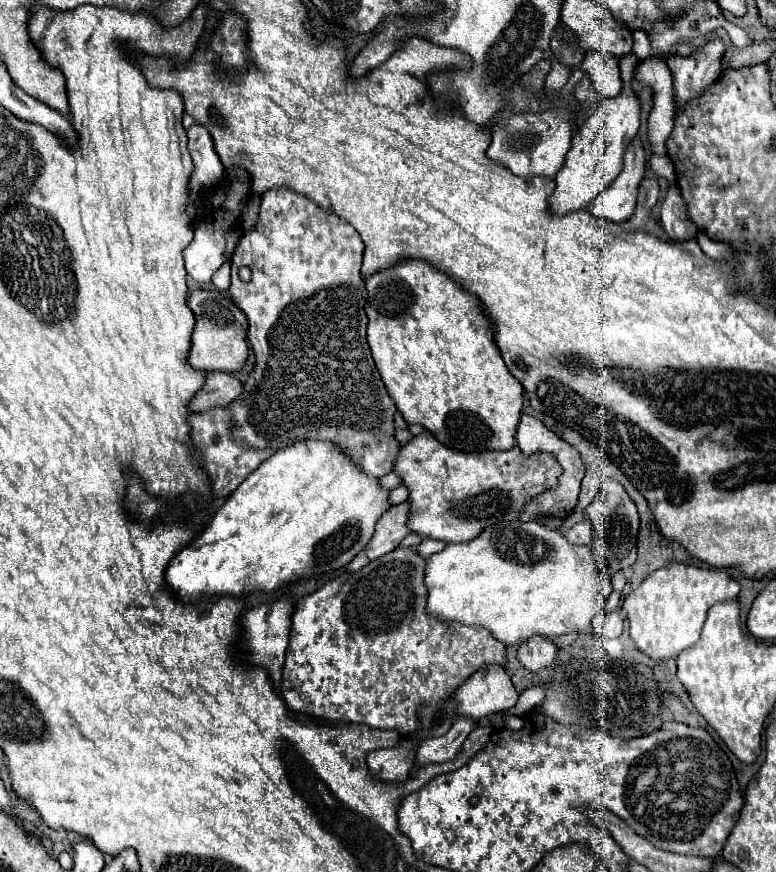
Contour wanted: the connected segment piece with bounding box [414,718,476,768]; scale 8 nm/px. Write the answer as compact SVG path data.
M458 718L444 736L420 740L416 750L416 762L414 762L416 768L454 760L462 748L462 742L466 740L466 736L474 726L476 722L470 722L468 718Z

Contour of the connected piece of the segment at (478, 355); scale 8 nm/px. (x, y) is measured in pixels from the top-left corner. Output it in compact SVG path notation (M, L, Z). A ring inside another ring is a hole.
M404 260L402 264L382 270L374 276L370 276L366 280L366 290L368 290L368 304L366 304L366 314L368 314L368 346L372 350L372 358L376 362L376 368L380 372L380 378L390 394L390 398L394 400L396 408L402 412L404 420L408 424L420 424L424 426L432 436L436 436L438 442L442 442L444 446L450 446L456 450L456 442L458 442L458 450L460 452L490 452L490 450L512 450L516 440L516 426L520 422L520 412L522 412L522 384L508 372L498 346L494 344L494 334L492 334L492 326L490 320L480 312L480 302L476 296L472 296L470 292L462 290L460 286L454 284L454 280L450 280L448 276L444 276L442 272L438 272L434 266L422 262L422 260Z

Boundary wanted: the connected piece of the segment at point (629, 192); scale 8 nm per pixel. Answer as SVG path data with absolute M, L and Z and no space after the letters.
M636 138L630 142L624 154L624 170L606 190L602 190L602 194L598 194L594 204L588 208L592 216L606 218L614 224L628 222L634 216L638 202L638 186L646 170L646 152L642 146L644 144Z

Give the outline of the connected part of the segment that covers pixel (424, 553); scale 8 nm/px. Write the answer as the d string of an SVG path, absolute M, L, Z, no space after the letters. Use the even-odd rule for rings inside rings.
M424 538L424 540L416 546L416 552L418 552L422 558L430 558L432 554L442 552L444 546L446 546L446 544L442 544L442 542L438 542L438 540L426 540L426 538Z

